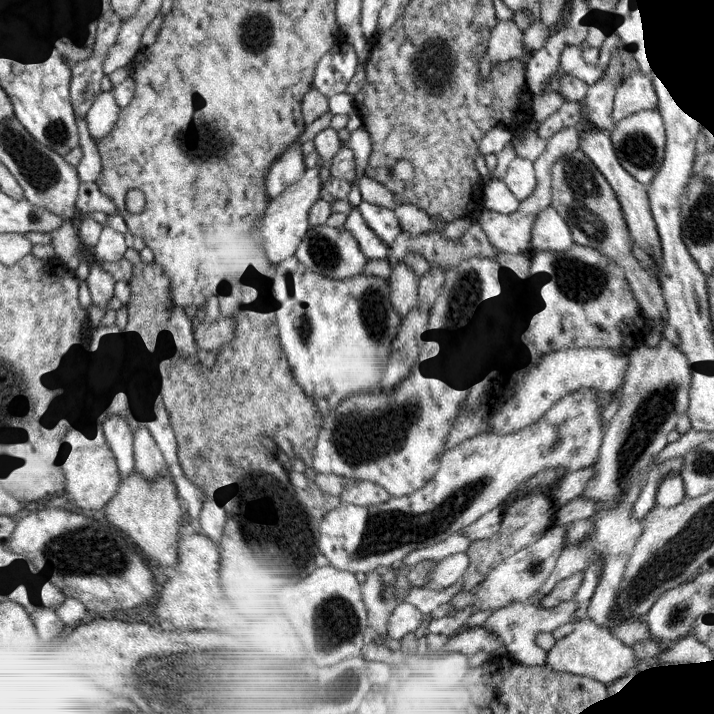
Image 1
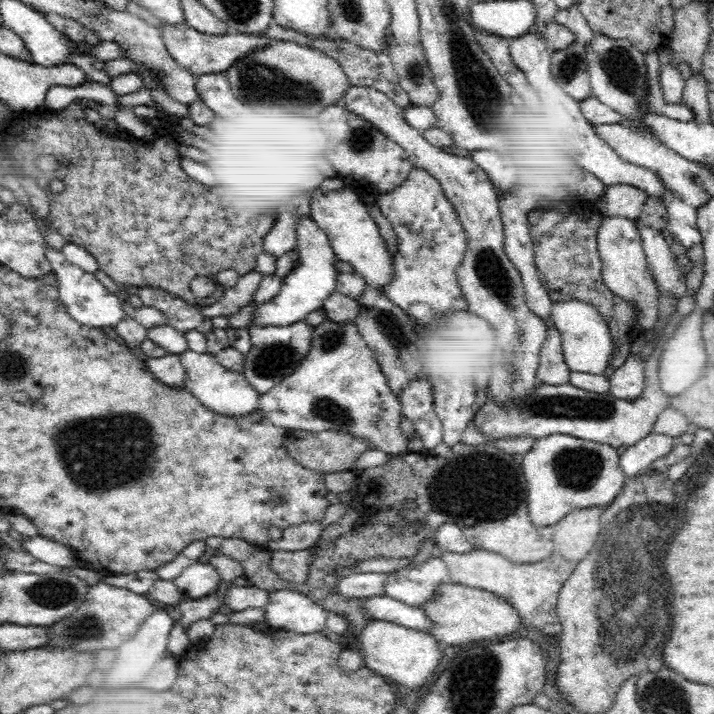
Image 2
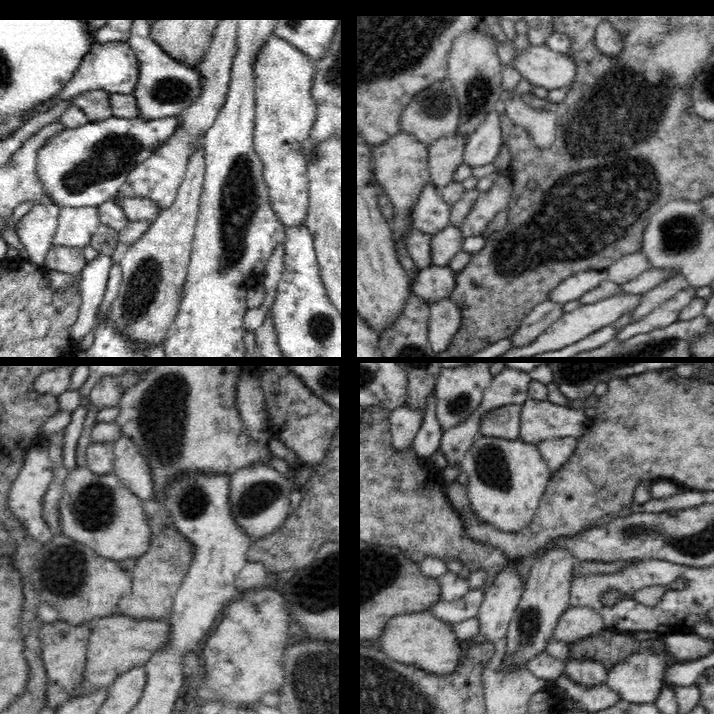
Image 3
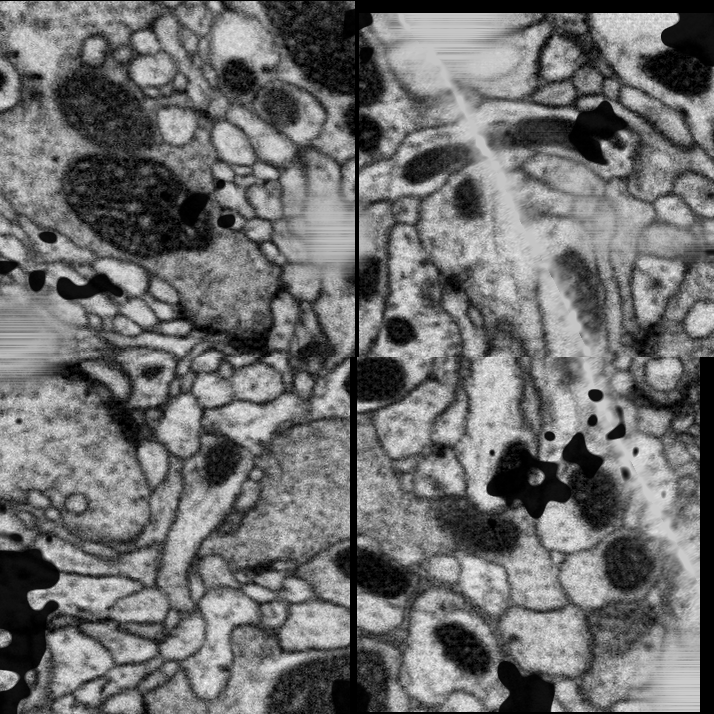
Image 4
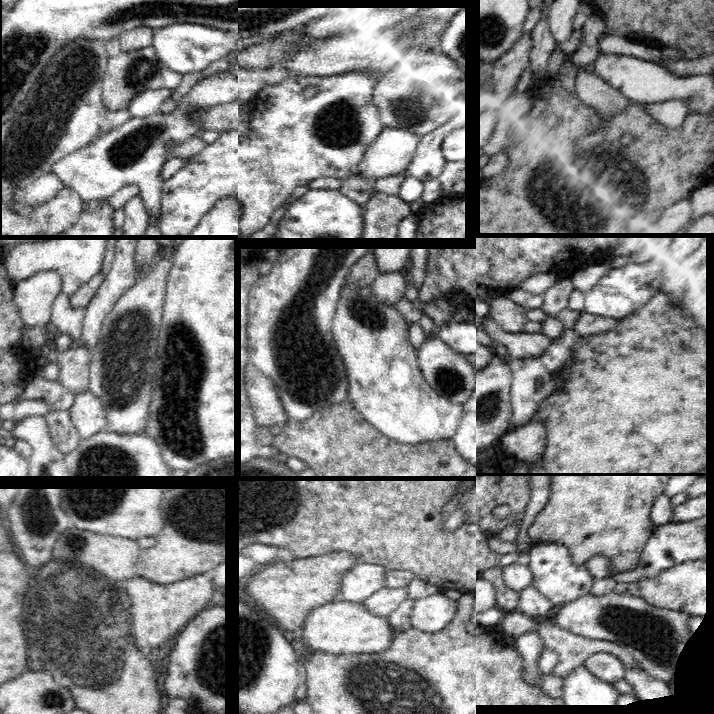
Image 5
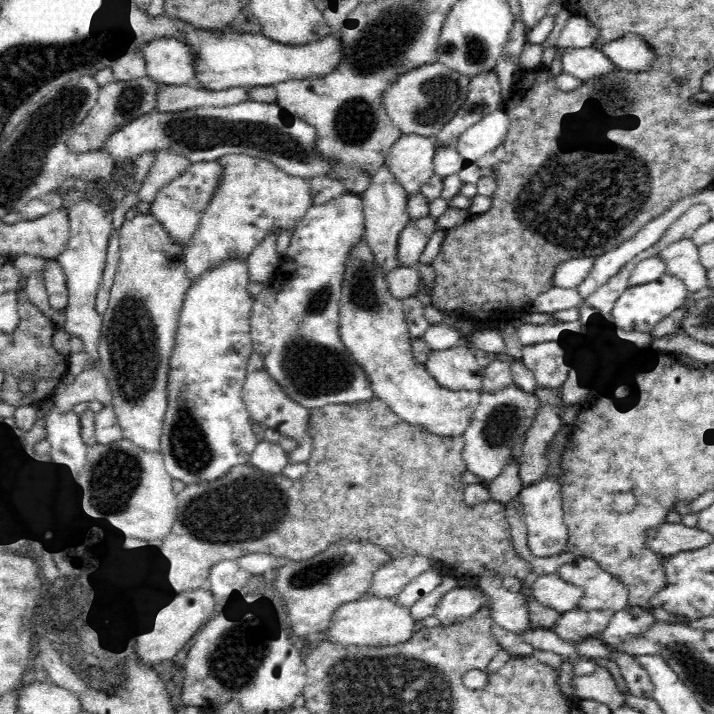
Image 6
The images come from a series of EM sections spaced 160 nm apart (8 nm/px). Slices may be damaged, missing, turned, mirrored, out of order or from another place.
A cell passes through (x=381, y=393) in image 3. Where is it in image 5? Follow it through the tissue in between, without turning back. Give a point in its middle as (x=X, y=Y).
(x=289, y=333)

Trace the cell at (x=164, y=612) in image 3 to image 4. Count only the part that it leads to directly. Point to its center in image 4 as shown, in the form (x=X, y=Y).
(x=327, y=482)

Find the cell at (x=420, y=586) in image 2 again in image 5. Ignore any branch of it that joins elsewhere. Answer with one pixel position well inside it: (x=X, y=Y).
(x=361, y=579)

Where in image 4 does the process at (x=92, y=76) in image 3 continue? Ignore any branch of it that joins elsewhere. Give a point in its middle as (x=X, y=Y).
(x=562, y=56)

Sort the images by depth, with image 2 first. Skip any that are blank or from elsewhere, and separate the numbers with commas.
2, 1, 5, 6, 4, 3

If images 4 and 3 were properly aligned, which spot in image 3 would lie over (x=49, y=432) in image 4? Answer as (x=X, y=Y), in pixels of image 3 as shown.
(x=653, y=429)

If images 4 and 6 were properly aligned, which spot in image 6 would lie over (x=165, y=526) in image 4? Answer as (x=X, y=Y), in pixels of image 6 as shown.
(x=546, y=517)

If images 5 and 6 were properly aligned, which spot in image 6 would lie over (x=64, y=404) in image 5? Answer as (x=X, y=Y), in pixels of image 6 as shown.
(x=79, y=404)

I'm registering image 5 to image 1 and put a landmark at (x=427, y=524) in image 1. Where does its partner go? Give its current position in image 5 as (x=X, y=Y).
(x=185, y=317)

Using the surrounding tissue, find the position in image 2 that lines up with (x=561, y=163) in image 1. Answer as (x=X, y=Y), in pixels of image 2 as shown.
(x=243, y=101)

